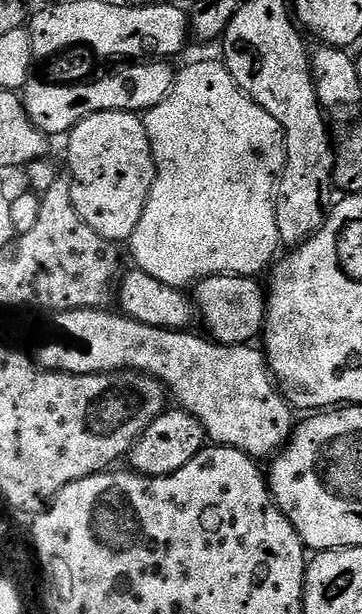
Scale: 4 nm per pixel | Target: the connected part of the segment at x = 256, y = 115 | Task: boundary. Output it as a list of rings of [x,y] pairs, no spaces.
[[[219,59],[200,60],[197,64],[186,65],[181,72],[179,69],[175,73],[170,94],[165,100],[158,102],[158,106],[143,113],[142,119],[146,126],[146,134],[150,138],[152,157],[156,163],[156,180],[152,184],[144,213],[130,241],[132,256],[136,259],[134,261],[135,267],[150,274],[150,278],[158,278],[158,282],[166,282],[166,286],[174,286],[181,290],[187,289],[187,284],[189,286],[195,285],[208,276],[259,277],[261,275],[259,272],[264,267],[267,269],[277,259],[282,248],[274,199],[276,185],[281,172],[284,171],[284,131],[282,126],[278,126],[278,122],[274,122],[274,118],[270,118],[270,114],[266,114],[266,110],[262,110],[262,106],[258,106],[258,102],[254,102],[240,89],[238,82],[234,82],[230,70]]]

